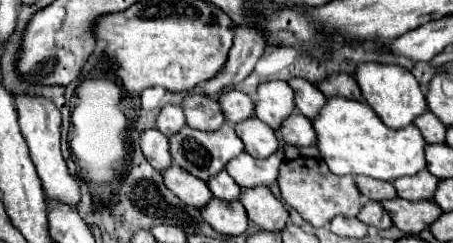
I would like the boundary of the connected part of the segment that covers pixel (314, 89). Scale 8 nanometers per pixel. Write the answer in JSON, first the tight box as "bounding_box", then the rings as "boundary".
{"bounding_box":[288,78,326,120],"boundary":[[[292,78],[292,80],[288,80],[288,84],[296,94],[296,108],[304,116],[314,120],[320,114],[320,110],[324,108],[326,96],[320,92],[320,88],[316,84],[312,84],[304,78]]]}

